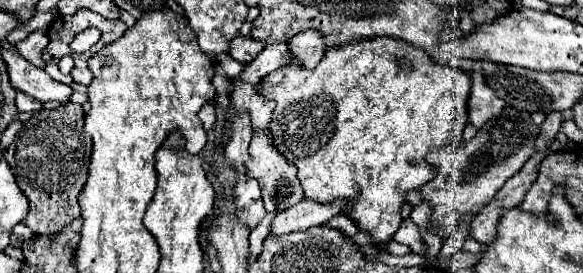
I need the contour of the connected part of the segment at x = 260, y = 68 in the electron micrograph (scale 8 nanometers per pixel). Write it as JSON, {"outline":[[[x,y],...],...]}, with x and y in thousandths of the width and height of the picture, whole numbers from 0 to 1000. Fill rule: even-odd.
{"outline":[[[482,158],[482,165],[458,165],[441,209],[437,223],[431,223],[424,238],[424,253],[413,267],[413,297],[441,311],[451,282],[458,282],[465,260],[492,238],[489,231],[489,201],[496,201],[496,158]]]}

